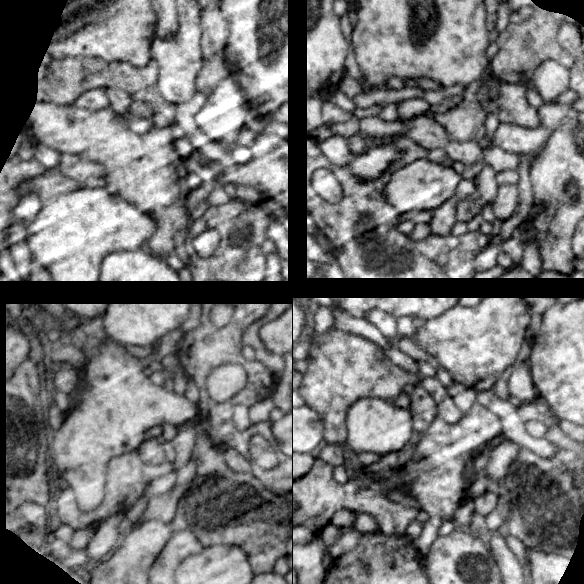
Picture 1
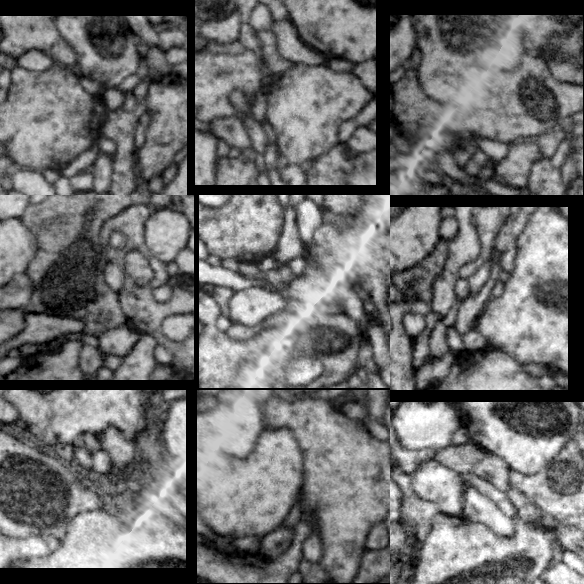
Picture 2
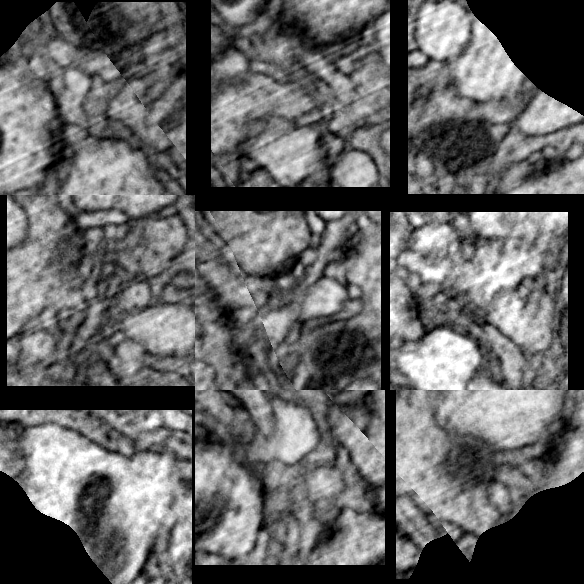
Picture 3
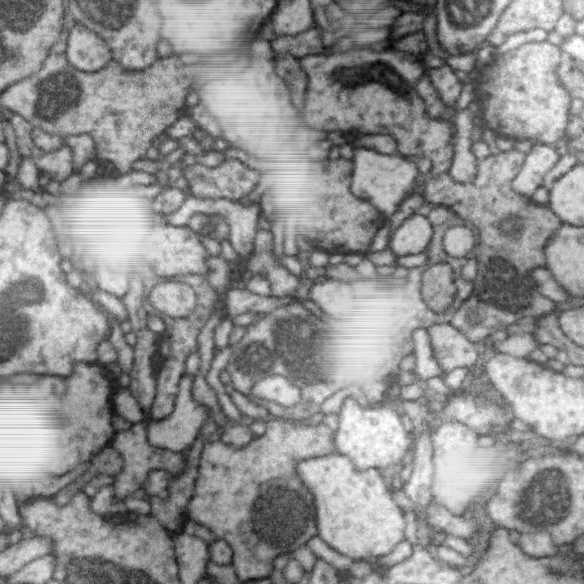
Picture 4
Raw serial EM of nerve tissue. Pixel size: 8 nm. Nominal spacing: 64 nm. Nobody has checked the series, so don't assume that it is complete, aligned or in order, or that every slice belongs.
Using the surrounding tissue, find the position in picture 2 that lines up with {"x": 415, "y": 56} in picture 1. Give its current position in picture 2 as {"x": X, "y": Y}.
{"x": 530, "y": 288}

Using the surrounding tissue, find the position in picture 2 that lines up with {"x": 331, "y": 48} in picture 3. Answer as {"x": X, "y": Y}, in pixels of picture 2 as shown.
{"x": 83, "y": 157}

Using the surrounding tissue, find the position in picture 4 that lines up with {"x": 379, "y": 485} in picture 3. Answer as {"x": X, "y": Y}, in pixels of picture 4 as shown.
{"x": 194, "y": 523}

